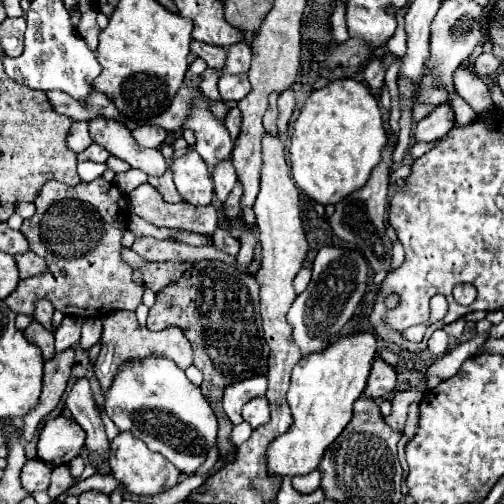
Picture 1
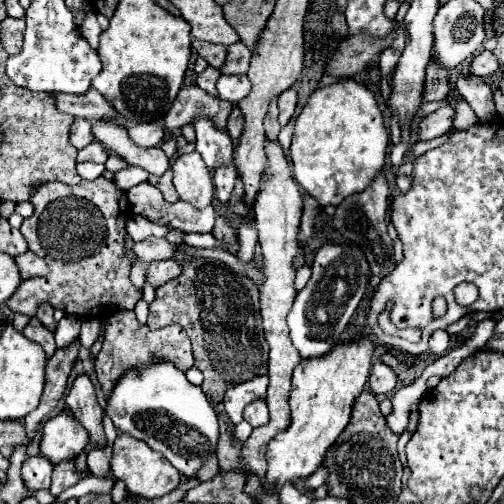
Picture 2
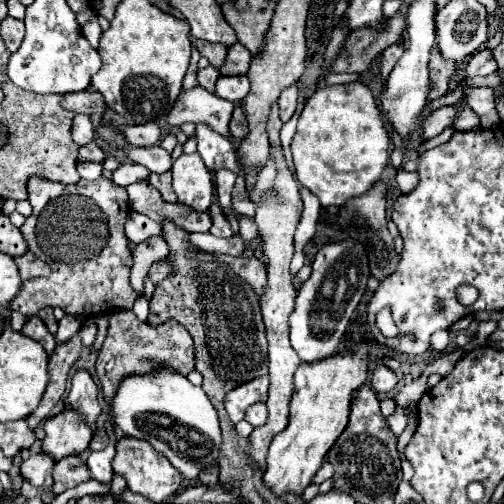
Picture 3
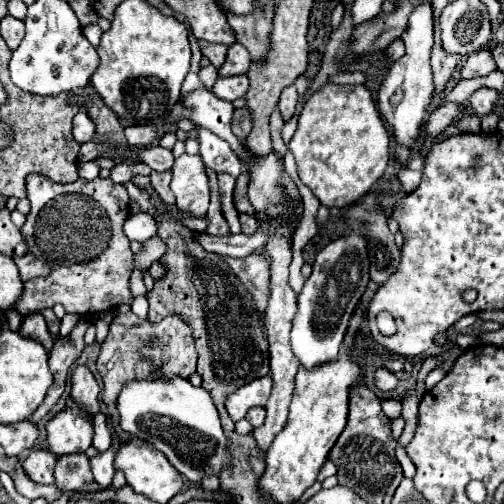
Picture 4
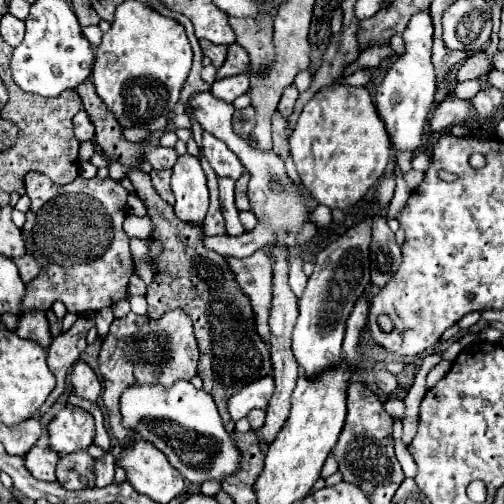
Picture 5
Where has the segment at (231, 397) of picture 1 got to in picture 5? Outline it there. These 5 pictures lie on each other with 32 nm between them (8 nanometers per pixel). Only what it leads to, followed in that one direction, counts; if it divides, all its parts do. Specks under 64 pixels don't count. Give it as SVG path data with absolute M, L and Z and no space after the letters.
M264 376L264 380L256 380L256 384L248 384L248 388L242 388L236 396L232 396L232 400L228 400L228 410L232 414L232 420L240 420L254 408L266 410L272 394L274 394L272 376Z

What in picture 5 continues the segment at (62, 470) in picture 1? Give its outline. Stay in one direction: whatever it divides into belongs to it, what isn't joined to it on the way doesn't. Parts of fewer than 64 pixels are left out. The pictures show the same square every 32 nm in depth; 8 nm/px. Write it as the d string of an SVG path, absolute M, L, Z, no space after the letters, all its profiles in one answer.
M78 450L62 456L60 464L56 466L56 478L68 490L92 488L96 482L94 462L96 460L88 454L88 450Z

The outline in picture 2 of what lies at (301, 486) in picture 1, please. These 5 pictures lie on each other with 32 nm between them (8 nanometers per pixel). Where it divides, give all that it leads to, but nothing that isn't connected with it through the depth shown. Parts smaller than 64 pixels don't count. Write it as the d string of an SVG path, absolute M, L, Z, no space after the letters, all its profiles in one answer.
M320 468L320 470L316 470L314 474L312 474L312 480L308 480L308 484L304 484L304 488L302 488L302 492L306 492L308 488L318 488L320 484L324 484L326 482L326 478L328 478L328 468Z

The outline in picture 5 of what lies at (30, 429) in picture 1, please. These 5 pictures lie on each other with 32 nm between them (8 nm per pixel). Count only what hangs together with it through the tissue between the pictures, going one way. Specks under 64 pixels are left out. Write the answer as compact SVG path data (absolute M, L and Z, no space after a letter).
M86 312L84 316L80 316L80 320L70 328L70 330L66 330L66 332L62 332L60 336L56 336L54 340L52 340L52 344L50 344L50 348L48 348L48 368L52 370L52 374L56 376L56 388L52 390L52 396L48 398L48 404L44 404L44 408L40 408L40 412L36 414L36 416L40 416L40 414L44 414L54 402L56 402L56 398L64 392L64 382L66 382L66 374L68 374L68 370L70 370L70 366L80 358L80 354L82 354L82 350L86 348L86 332L90 330L94 326L94 318L92 318L92 314L90 312Z

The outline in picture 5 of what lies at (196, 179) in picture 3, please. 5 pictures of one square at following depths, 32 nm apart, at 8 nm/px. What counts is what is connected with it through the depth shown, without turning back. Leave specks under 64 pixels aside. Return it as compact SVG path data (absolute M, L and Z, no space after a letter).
M184 154L172 168L172 192L176 196L174 214L184 222L200 224L208 210L208 188L200 160Z

